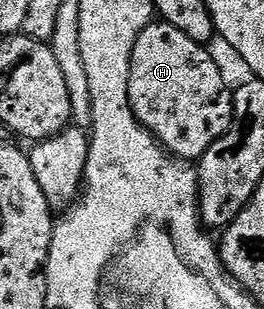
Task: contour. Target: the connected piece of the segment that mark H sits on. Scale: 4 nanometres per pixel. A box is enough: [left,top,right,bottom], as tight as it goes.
[127,20,233,160]

